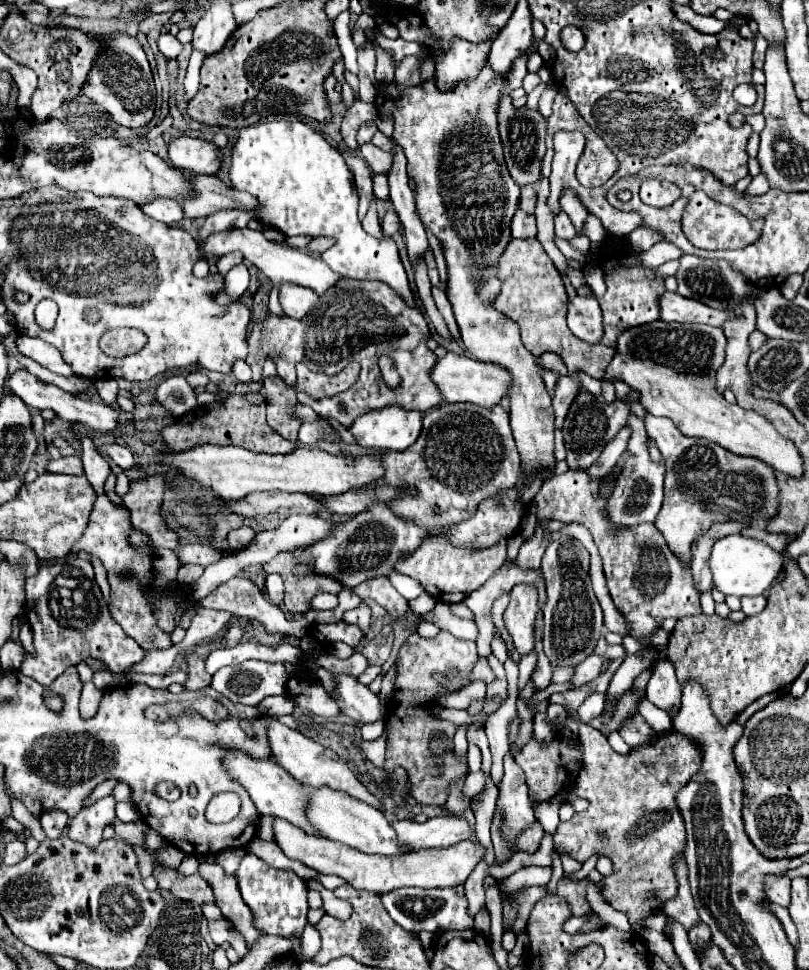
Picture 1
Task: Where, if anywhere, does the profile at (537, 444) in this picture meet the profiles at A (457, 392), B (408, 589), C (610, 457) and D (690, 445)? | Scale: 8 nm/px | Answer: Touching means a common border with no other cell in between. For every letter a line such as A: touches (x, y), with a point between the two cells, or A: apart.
A: touches (498, 364)
B: apart
C: apart
D: apart

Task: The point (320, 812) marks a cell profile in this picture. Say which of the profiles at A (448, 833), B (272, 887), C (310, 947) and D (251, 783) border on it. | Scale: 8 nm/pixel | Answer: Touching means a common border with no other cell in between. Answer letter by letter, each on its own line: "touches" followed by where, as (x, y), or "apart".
A: touches (398, 839)
B: apart
C: apart
D: touches (306, 815)

